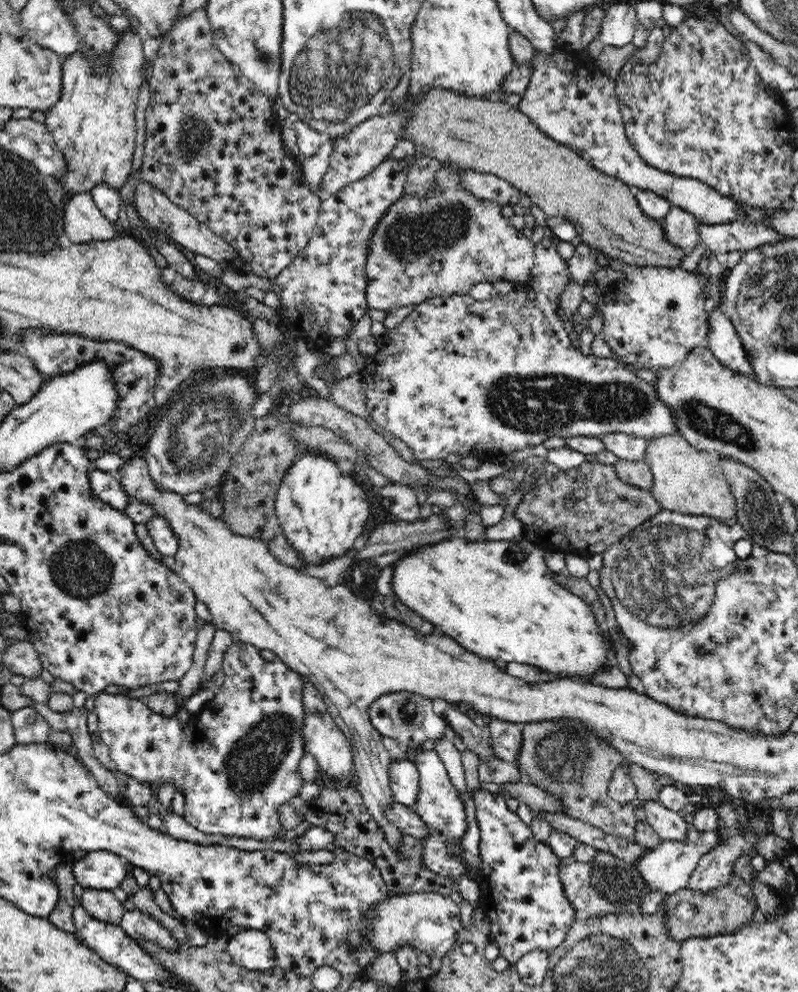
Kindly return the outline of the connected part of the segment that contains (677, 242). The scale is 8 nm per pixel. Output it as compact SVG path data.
M672 205L667 216L662 220L666 230L666 240L674 246L690 251L701 240L698 233L698 221L687 211Z

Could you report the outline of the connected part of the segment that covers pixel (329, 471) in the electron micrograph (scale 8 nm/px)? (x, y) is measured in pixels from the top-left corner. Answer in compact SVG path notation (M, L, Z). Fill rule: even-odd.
M301 447L298 458L291 464L284 480L280 483L276 500L275 514L280 529L286 540L296 551L300 552L308 564L320 564L322 556L342 556L354 544L354 540L362 532L362 527L368 520L370 504L366 501L366 494L354 478L346 476L335 459L328 457L318 450Z

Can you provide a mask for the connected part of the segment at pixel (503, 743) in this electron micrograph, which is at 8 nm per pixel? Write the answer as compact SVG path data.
M496 718L487 719L492 737L491 747L495 756L508 762L513 762L520 754L522 748L522 728L523 723L512 723L498 720Z

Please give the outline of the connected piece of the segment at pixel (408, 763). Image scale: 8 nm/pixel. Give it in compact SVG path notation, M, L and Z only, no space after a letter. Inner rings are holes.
M411 756L404 760L391 761L388 776L395 802L414 806L415 795L418 794L419 772Z

